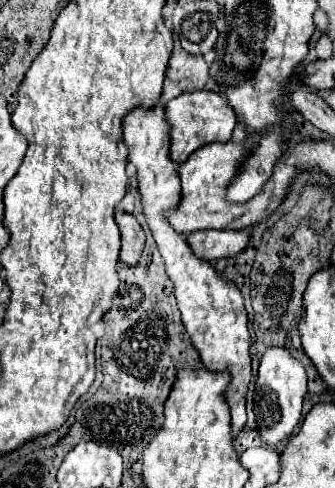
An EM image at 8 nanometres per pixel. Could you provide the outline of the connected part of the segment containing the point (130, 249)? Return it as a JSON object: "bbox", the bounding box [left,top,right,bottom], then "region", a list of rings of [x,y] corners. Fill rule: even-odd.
{"bbox":[115,210,145,266],"region":[[[115,210],[115,222],[121,230],[121,252],[119,252],[119,260],[127,266],[133,266],[139,262],[139,256],[143,252],[145,246],[145,232],[139,226],[139,222],[135,220],[133,214]]]}

